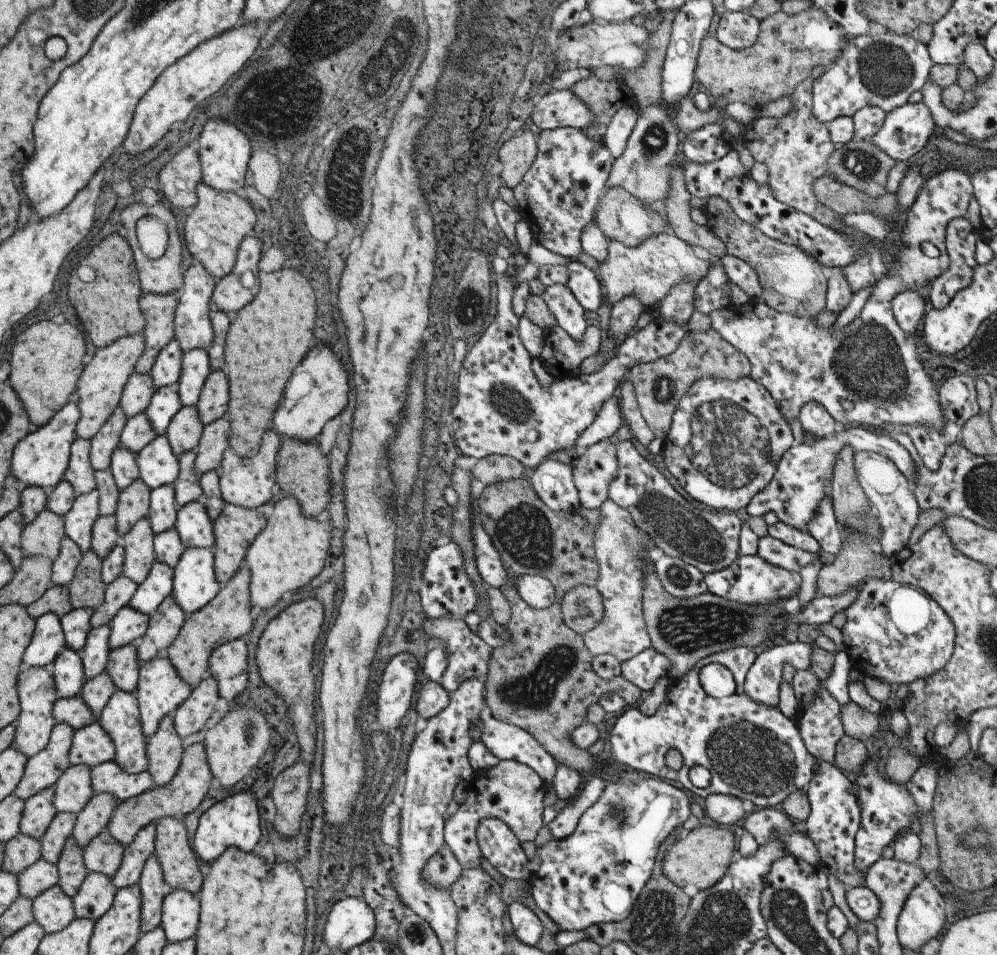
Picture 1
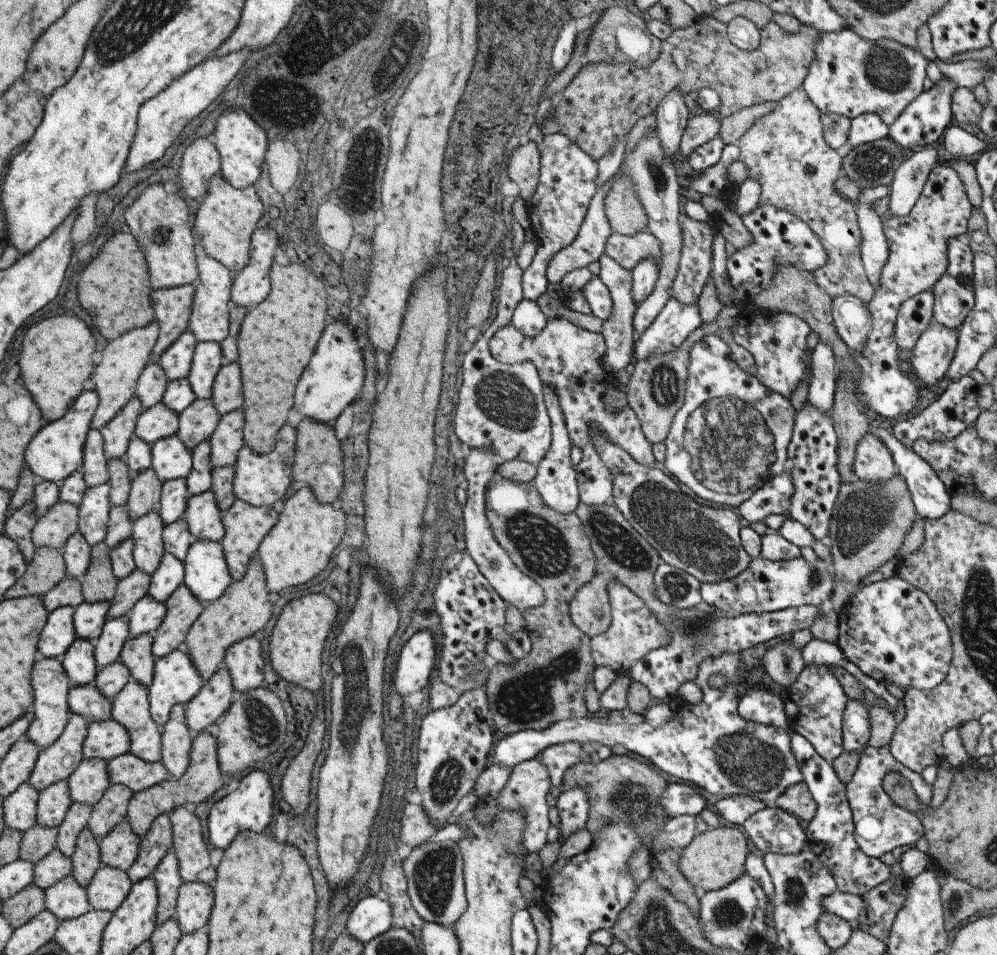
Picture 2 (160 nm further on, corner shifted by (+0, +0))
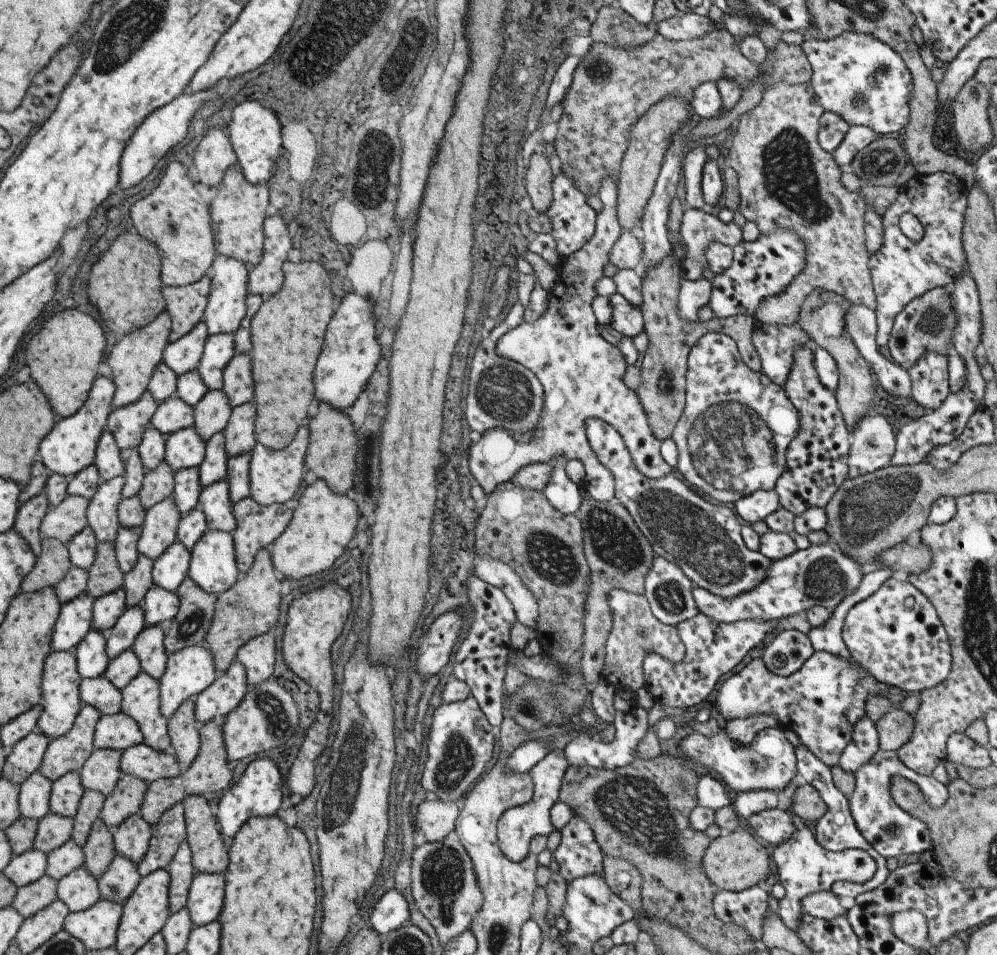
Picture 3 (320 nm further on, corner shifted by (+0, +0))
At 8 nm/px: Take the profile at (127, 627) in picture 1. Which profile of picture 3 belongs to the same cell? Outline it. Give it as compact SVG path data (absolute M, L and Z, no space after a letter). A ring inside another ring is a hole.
M152 584L145 593L141 606L144 612L145 626L164 625L177 614L179 599L174 592Z

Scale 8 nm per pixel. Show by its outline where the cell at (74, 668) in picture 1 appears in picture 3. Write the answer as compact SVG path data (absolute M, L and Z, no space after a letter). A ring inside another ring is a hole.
M89 629L89 632L76 644L73 654L80 677L95 678L103 674L110 661L105 652L105 645L106 633L95 629Z

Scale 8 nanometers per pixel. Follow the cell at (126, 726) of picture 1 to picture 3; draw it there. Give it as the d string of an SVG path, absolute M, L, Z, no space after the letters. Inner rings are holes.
M140 671L121 690L121 713L127 713L139 727L143 743L153 750L172 752L167 721L160 711L159 682Z

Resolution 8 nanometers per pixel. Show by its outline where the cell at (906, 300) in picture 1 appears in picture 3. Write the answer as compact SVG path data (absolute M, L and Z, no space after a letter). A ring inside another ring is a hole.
M948 286L932 288L907 303L895 316L885 345L891 360L903 370L907 371L911 365L918 363L926 352L934 352L944 357L952 352L952 336L958 316L952 307L950 292Z

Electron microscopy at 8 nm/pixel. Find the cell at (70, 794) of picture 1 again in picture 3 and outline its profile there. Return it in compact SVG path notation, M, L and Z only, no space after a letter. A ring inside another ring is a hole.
M110 748L93 750L78 772L84 790L97 791L105 797L111 794L122 774L119 768L121 753Z

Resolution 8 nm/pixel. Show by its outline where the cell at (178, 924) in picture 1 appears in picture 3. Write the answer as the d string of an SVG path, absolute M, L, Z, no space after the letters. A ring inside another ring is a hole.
M195 873L184 906L195 927L217 919L223 904L224 884L224 873Z

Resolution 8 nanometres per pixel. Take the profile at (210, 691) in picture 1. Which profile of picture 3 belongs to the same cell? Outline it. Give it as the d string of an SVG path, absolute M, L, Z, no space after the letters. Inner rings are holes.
M233 660L225 672L193 698L195 720L203 724L215 716L226 716L241 702L248 687L245 667Z

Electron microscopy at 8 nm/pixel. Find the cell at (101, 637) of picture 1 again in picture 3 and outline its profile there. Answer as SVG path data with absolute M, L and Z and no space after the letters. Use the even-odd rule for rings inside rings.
M141 604L127 607L106 632L105 652L112 659L124 650L131 648L134 638L145 627Z

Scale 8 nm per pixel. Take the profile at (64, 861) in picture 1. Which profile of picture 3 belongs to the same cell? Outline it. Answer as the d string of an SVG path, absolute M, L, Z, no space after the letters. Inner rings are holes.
M97 817L91 828L85 844L82 846L85 867L96 879L107 870L109 863L115 856L114 844L112 841L113 830Z

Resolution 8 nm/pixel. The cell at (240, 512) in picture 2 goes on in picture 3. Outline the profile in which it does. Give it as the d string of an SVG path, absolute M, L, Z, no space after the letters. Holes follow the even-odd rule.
M251 497L242 498L232 505L232 515L235 519L232 539L239 576L243 576L250 569L258 550L264 549L267 544L272 543L284 531L292 517L292 512L291 508L287 508L283 503L261 506Z

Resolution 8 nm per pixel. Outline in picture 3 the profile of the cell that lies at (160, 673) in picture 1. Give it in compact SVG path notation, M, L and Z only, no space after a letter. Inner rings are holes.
M205 644L191 645L174 653L168 654L166 669L160 677L160 711L169 718L174 710L189 698L194 698L204 688L207 688L217 677L211 651Z

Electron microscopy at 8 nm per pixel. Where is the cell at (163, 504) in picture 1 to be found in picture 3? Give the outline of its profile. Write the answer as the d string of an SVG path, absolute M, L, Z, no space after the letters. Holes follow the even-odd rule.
M189 467L174 472L171 498L174 500L181 516L197 506L200 490L201 486L196 467Z

